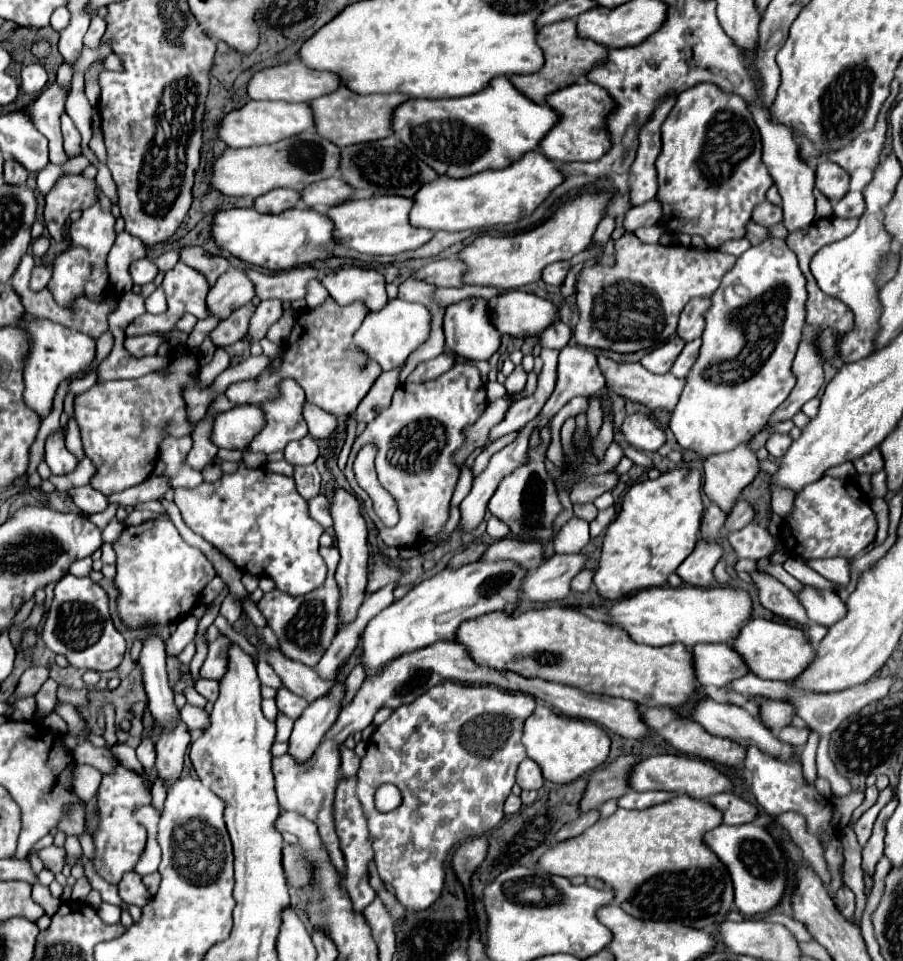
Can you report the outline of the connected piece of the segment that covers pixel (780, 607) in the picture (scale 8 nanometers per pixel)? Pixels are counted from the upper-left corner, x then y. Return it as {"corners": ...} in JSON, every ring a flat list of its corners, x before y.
{"corners":[[751,571,749,577,755,583,755,587,759,589,759,599,761,599,763,607,767,607,775,615,781,615,783,619,793,621,797,625,809,623,803,605,781,581,777,581,773,575,763,573,763,571]]}

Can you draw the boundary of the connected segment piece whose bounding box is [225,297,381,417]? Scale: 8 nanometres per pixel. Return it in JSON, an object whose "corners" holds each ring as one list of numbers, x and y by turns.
{"corners":[[327,297,313,309,305,309,297,315,291,335,287,337,279,369,269,365,255,379,233,383,225,395,233,405,261,405,269,399,279,397,281,381,295,379,305,389,309,403,337,417,347,417,353,409,357,409,365,393,369,393,369,389,373,387,373,381,381,375,377,361,369,361,365,353,357,353,351,343,353,333,359,329,367,313,369,309,365,309,361,301,341,307,331,297]]}

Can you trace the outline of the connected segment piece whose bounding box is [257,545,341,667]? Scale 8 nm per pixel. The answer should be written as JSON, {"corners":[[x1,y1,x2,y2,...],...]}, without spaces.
{"corners":[[333,545,333,547,321,547,321,557,327,563,329,573,327,573,325,583,319,589,303,597,293,597,289,593,273,589,265,593,261,601,257,603,261,615,265,617,267,625,273,629,279,641,281,653,309,667,315,667,317,661,325,655,325,649,331,645,333,637,337,635,337,625,339,625,339,585,335,581,335,569,341,555,339,555,339,549]]}

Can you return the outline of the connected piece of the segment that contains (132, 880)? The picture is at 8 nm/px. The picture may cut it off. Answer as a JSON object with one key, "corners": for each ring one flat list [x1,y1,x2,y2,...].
{"corners":[[135,871,125,873,125,877,121,877,121,881,119,881,117,887,119,887,119,897,125,903,133,903,133,905,143,907,151,899,149,891,141,883,141,875,137,875]]}

